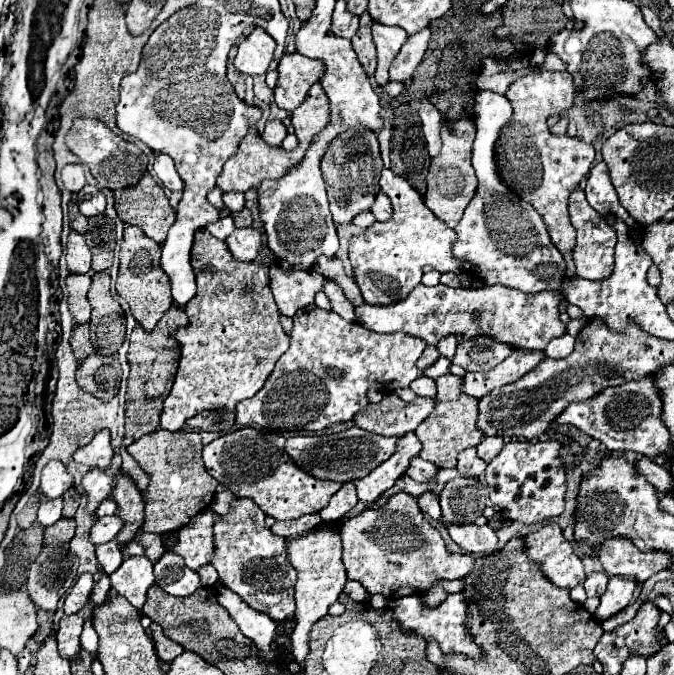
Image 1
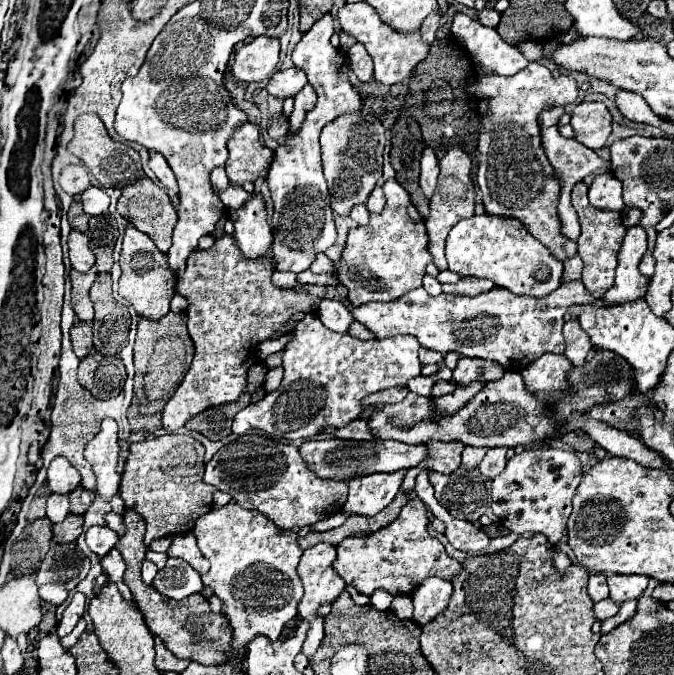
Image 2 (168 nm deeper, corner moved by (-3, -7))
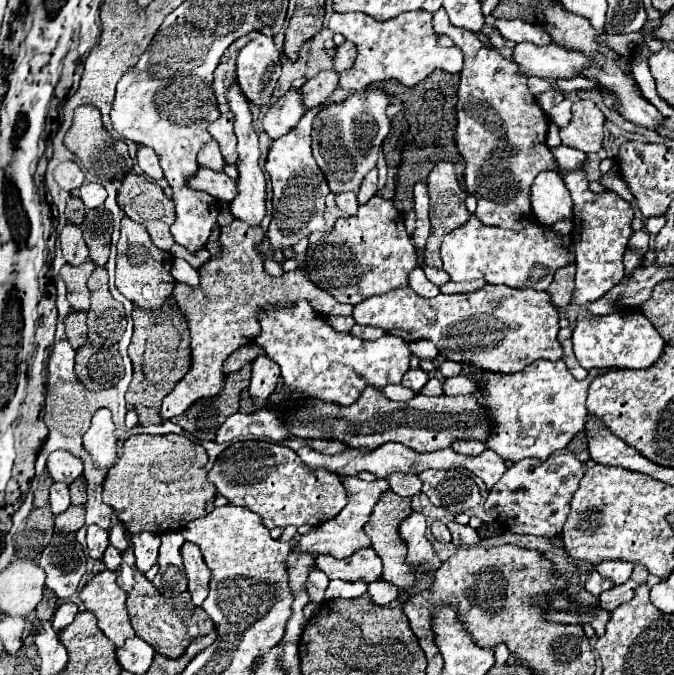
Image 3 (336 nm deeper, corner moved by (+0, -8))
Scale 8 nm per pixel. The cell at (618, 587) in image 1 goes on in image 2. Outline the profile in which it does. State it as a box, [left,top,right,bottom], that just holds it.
[608,575,648,603]

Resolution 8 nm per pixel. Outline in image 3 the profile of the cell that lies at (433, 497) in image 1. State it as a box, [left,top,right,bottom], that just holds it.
[431,522,451,542]

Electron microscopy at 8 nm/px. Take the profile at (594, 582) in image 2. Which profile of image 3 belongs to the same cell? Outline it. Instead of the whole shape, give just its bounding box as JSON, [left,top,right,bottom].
[585,570,613,596]

